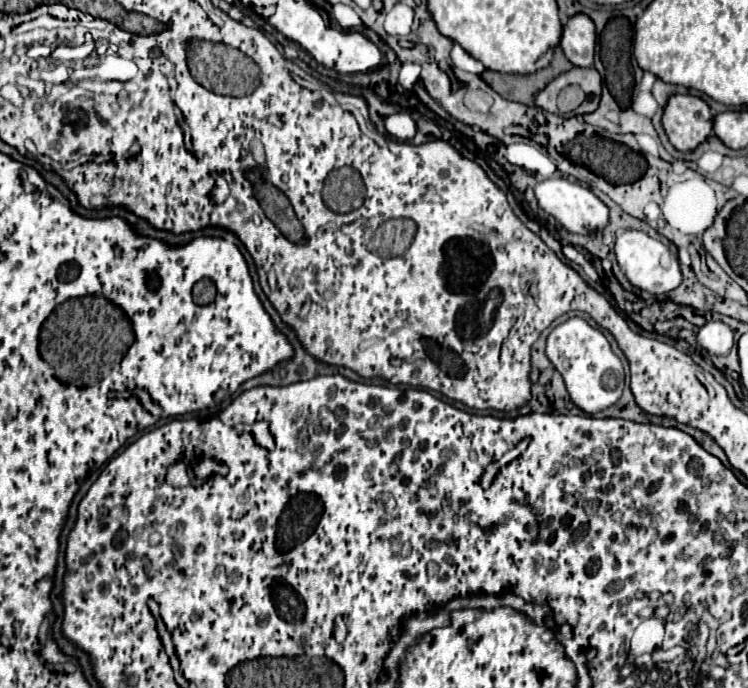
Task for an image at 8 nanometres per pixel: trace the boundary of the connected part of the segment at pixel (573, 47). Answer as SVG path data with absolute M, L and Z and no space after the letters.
M575 14L567 20L561 48L573 66L591 68L595 56L595 24L585 14Z

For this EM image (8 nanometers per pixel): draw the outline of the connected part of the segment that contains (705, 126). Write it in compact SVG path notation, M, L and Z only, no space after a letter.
M677 94L665 108L663 128L679 152L691 152L711 136L713 114L701 98Z

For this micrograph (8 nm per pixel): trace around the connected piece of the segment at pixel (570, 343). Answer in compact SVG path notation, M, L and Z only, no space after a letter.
M569 318L559 324L547 338L547 356L569 356L567 360L557 362L557 370L561 372L567 392L575 406L579 406L587 414L601 412L613 406L623 392L623 364L613 354L607 338L593 326L589 326L583 318Z

